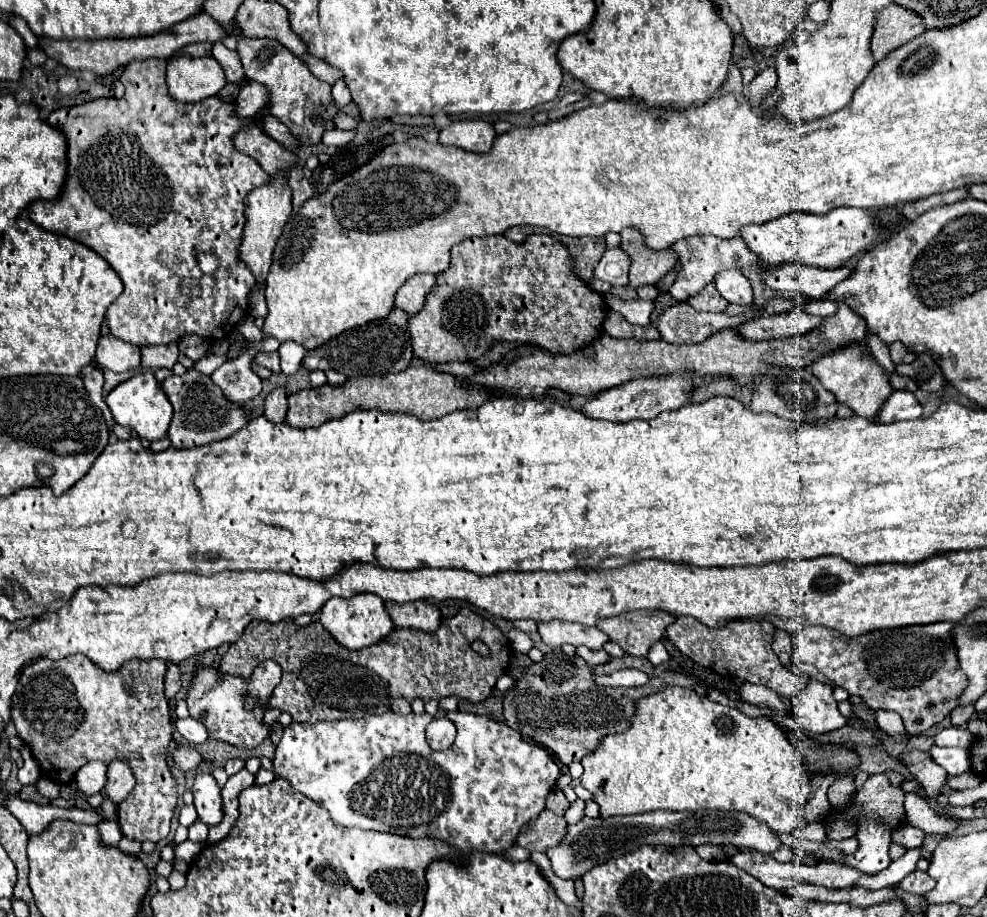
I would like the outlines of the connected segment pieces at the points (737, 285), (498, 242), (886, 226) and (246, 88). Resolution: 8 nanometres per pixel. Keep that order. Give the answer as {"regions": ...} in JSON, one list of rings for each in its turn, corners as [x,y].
{"regions":[[[[722,270],[714,278],[716,290],[730,304],[752,304],[752,288],[740,270]]],[[[532,234],[526,238],[526,242],[512,242],[504,236],[484,236],[484,238],[466,238],[460,244],[454,246],[452,250],[452,264],[446,272],[438,274],[438,284],[430,290],[424,308],[410,318],[410,334],[412,334],[412,348],[414,354],[428,360],[428,362],[454,362],[460,360],[464,362],[466,358],[478,358],[482,356],[494,342],[498,340],[506,340],[506,342],[532,342],[538,344],[546,350],[554,350],[554,352],[578,352],[582,348],[586,348],[590,342],[594,342],[600,334],[602,334],[602,322],[608,316],[610,308],[606,306],[606,300],[602,294],[594,292],[586,282],[582,282],[576,274],[574,274],[574,262],[570,262],[570,252],[566,250],[566,246],[558,240],[554,240],[552,236],[546,234]]],[[[862,208],[832,210],[830,214],[824,216],[794,212],[764,224],[744,226],[740,230],[740,236],[750,246],[750,252],[754,252],[762,262],[762,270],[768,270],[768,266],[784,266],[786,262],[798,262],[816,268],[838,268],[852,260],[856,254],[868,250],[870,246],[886,242],[892,234],[902,230],[906,222],[910,220],[904,218],[902,214],[898,214],[898,220],[894,222],[884,222],[876,210]]],[[[246,82],[240,88],[236,102],[238,102],[236,114],[250,118],[250,116],[256,116],[262,108],[270,104],[270,92],[266,86],[258,86],[258,82]]]]}

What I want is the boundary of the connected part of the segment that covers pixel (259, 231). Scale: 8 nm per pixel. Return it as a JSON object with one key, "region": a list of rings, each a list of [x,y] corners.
{"region":[[[272,178],[270,184],[254,188],[248,196],[246,196],[246,226],[244,226],[244,236],[242,236],[242,244],[238,248],[238,258],[240,262],[254,274],[256,282],[264,282],[270,266],[272,266],[272,254],[274,254],[274,246],[278,242],[278,238],[282,236],[282,226],[288,222],[290,218],[290,188],[286,184],[284,178]]]}

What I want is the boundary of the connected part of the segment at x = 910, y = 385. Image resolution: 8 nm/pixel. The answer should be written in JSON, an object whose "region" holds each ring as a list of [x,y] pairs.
{"region":[[[896,372],[890,374],[890,384],[892,384],[894,390],[910,390],[910,392],[914,392],[918,388],[912,378],[902,376],[902,374],[896,374]]]}

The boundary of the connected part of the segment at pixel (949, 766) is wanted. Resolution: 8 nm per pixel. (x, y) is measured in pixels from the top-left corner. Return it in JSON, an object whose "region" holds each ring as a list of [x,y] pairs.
{"region":[[[932,746],[930,756],[940,764],[948,774],[962,774],[970,770],[970,756],[964,748],[940,748]]]}

